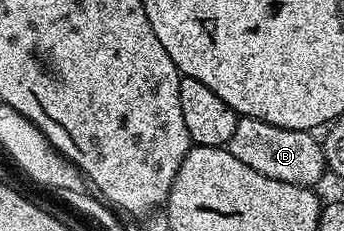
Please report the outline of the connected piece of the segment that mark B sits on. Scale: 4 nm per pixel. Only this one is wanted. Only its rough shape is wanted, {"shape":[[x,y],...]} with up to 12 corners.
{"shape":[[240,117],[225,148],[280,183],[328,172],[314,132]]}

